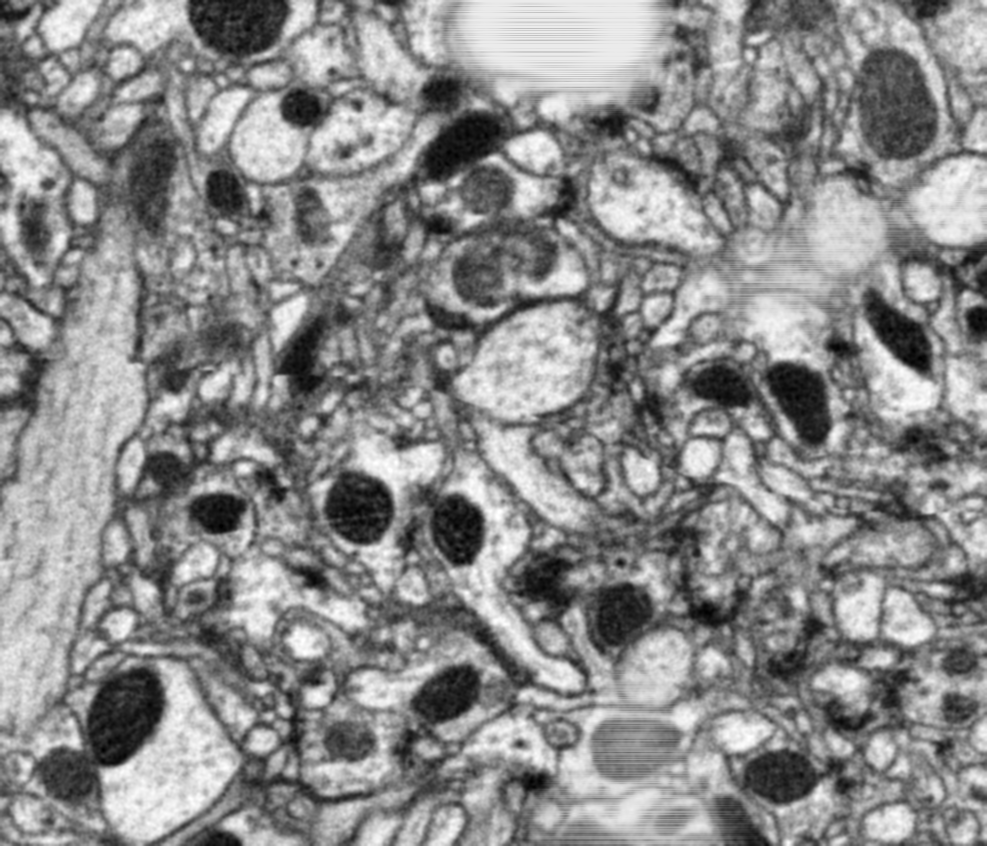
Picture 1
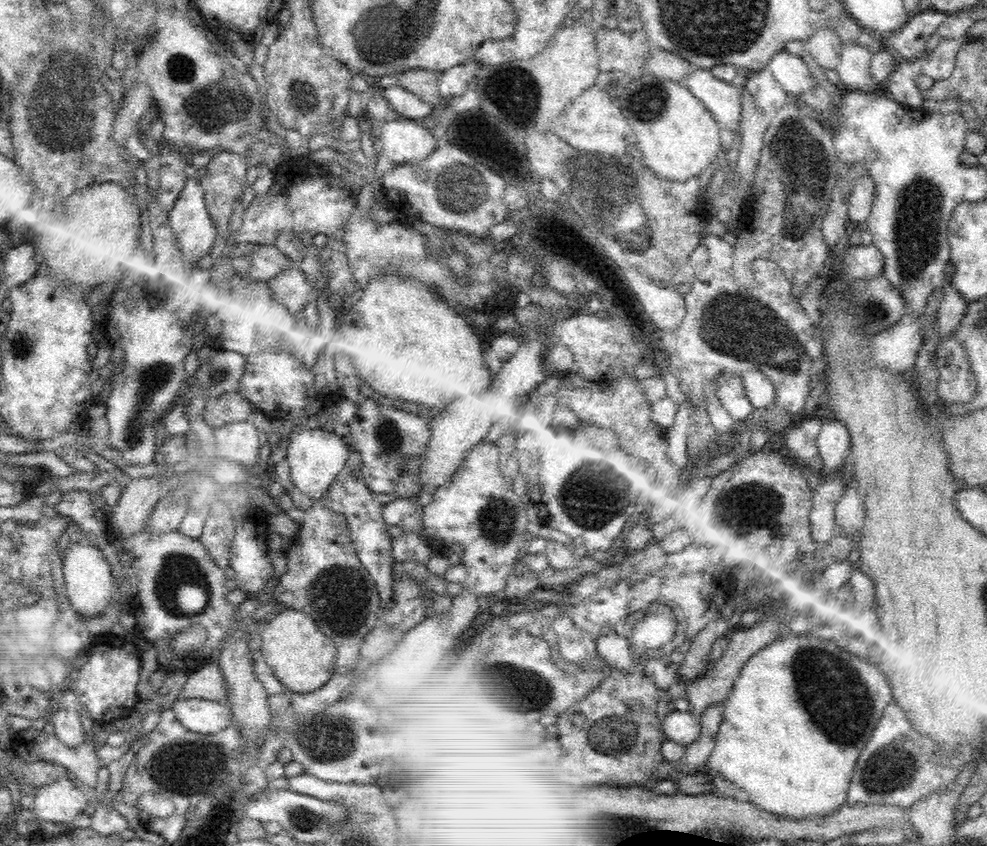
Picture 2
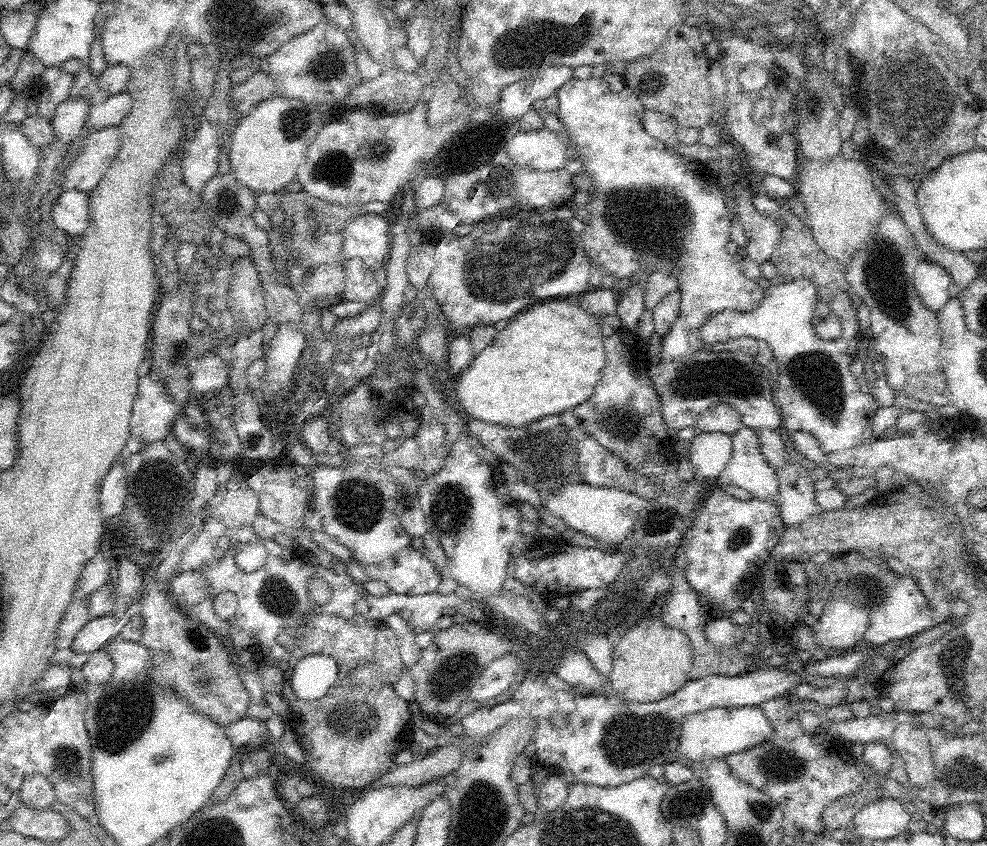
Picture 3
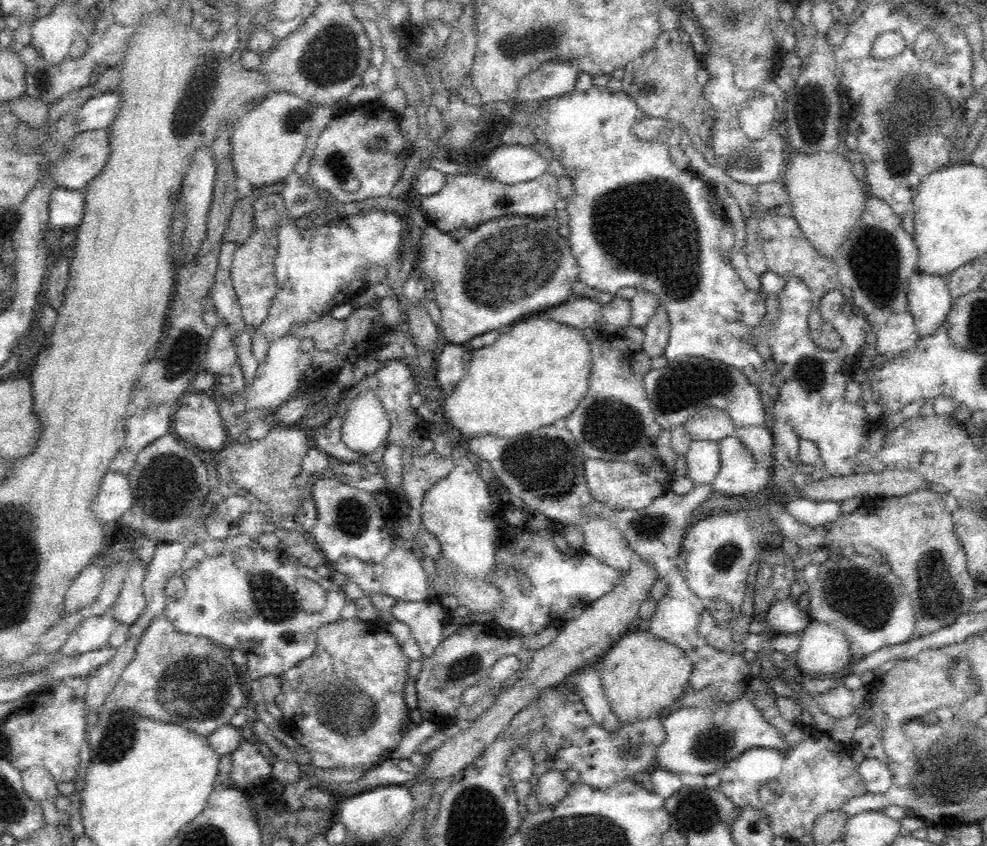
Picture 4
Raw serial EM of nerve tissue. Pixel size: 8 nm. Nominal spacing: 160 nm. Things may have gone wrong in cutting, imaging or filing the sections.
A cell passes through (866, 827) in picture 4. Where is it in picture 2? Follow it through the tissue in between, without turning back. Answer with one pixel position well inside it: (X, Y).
(60, 802)

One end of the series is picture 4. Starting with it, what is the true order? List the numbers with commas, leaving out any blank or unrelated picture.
4, 3, 1, 2

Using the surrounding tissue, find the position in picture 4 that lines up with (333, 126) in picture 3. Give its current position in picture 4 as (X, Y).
(339, 118)

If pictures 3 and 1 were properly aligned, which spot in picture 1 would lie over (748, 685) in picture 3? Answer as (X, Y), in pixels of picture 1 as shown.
(750, 694)

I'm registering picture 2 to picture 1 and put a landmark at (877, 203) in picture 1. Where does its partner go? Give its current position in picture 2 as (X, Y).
(74, 197)

